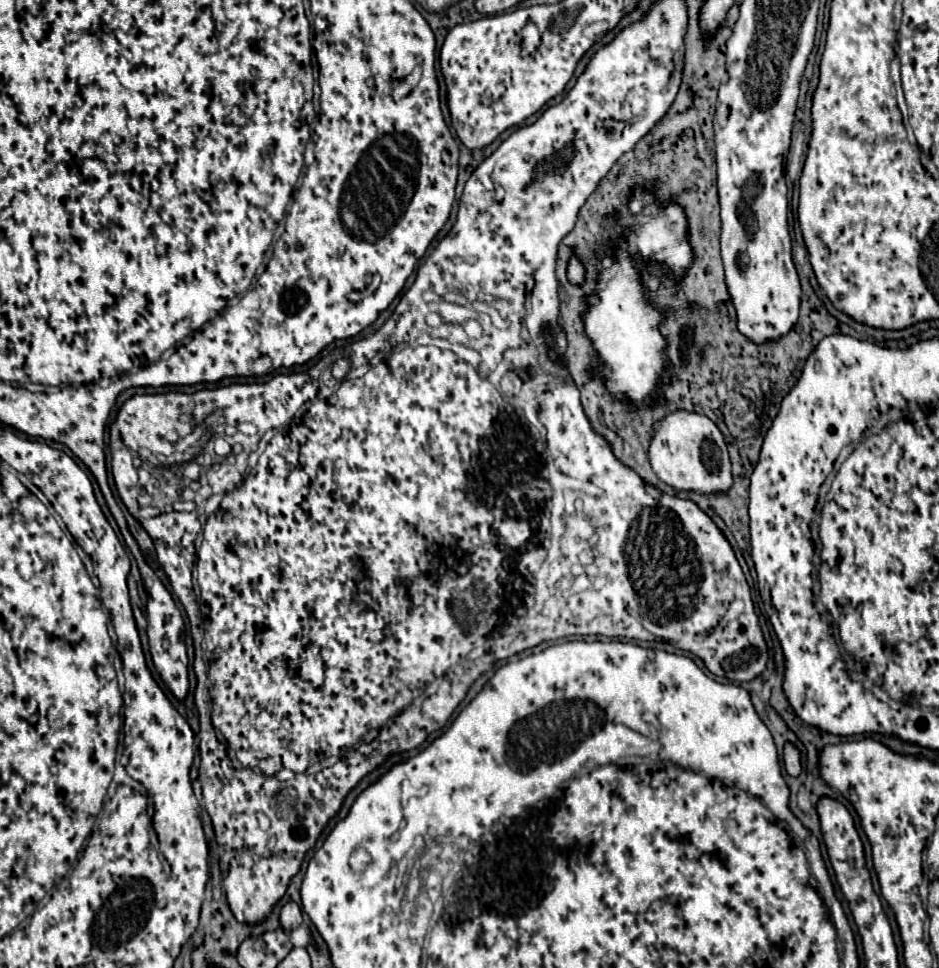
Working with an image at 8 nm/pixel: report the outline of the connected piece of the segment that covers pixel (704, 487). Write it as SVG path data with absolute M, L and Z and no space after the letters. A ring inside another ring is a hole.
M679 409L659 419L651 431L649 461L659 479L673 489L715 493L731 487L731 461L723 435L711 419L699 413Z

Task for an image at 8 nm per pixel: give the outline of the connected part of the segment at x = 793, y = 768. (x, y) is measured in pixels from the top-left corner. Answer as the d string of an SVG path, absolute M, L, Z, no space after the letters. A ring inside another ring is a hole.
M785 743L785 751L783 751L783 763L785 763L785 771L791 777L799 777L801 775L801 753L793 743Z

